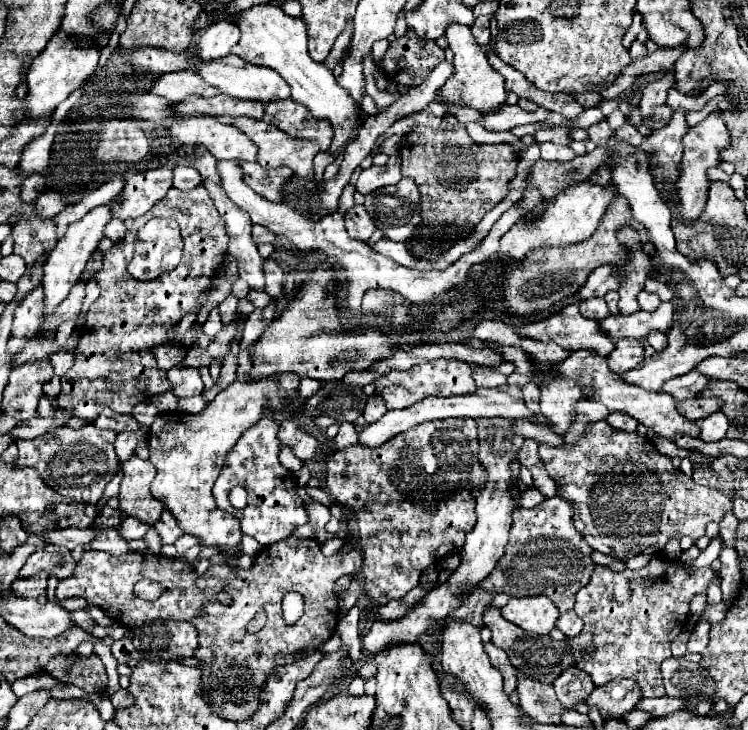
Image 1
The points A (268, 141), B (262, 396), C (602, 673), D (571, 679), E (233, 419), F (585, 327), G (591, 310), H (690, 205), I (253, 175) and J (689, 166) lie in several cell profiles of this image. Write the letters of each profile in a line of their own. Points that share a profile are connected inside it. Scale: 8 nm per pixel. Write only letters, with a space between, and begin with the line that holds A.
A
B E
C
D
F
G
H J
I

